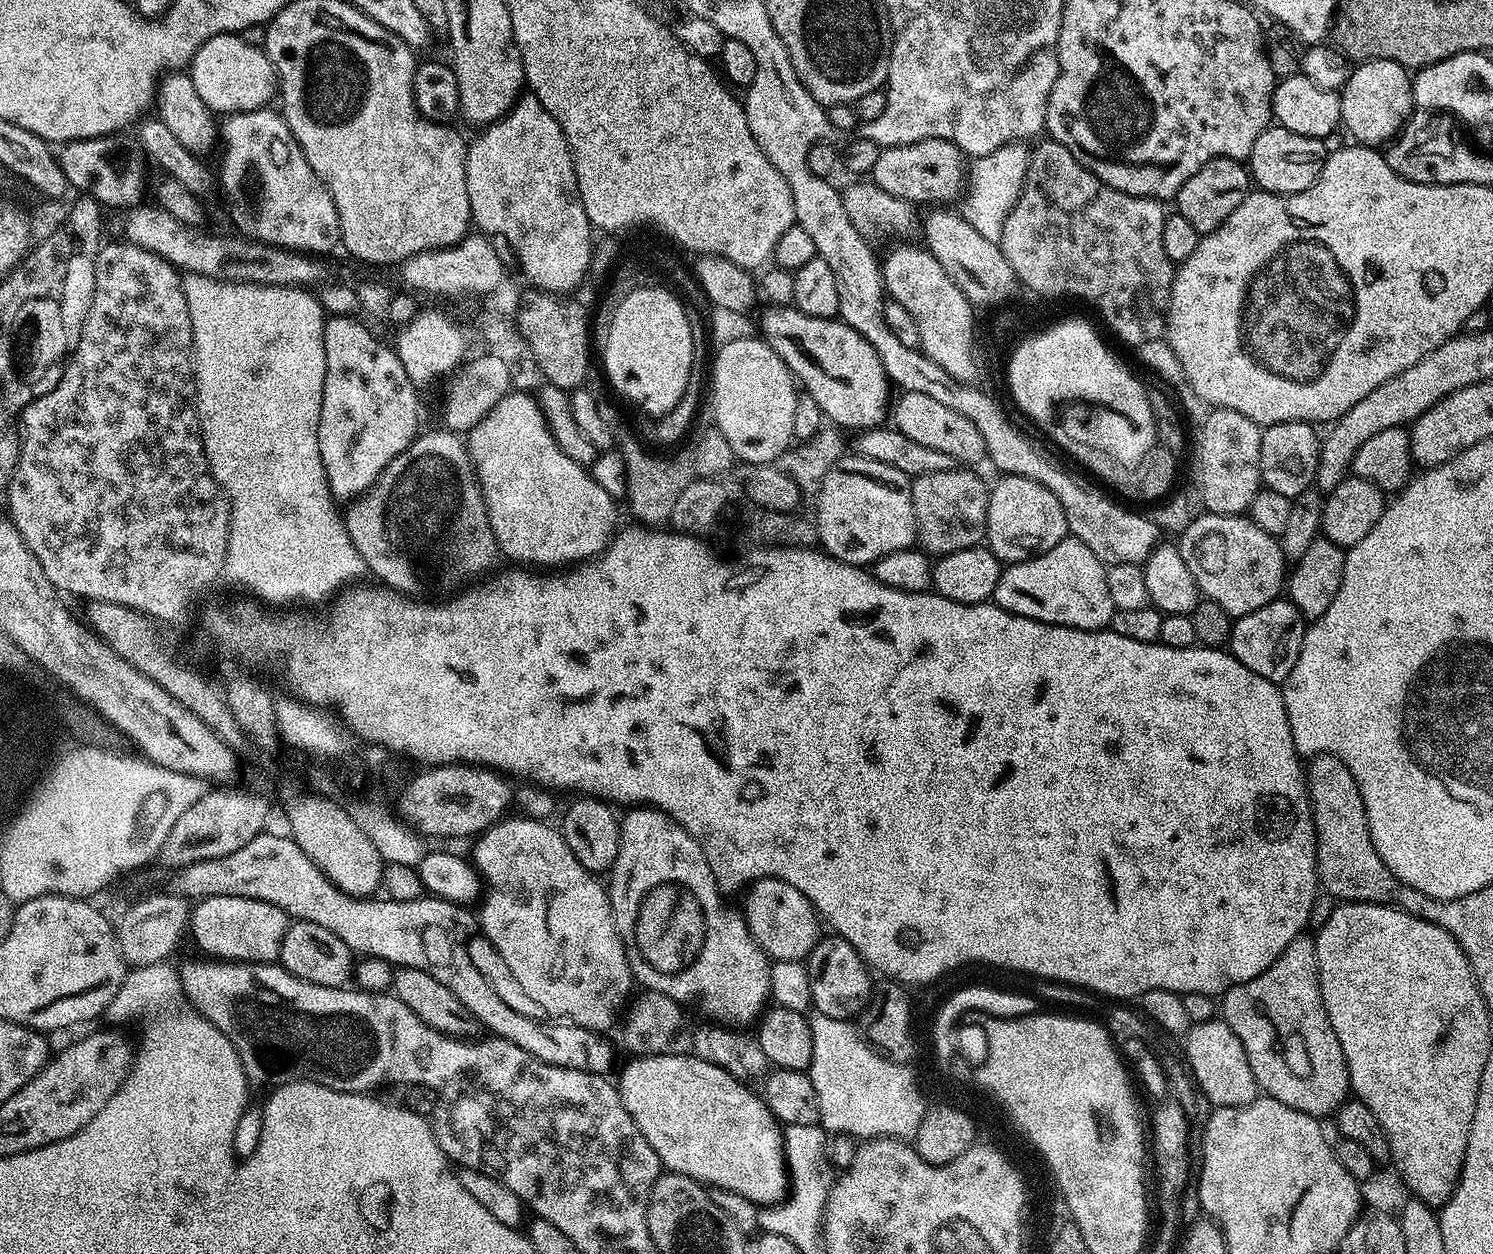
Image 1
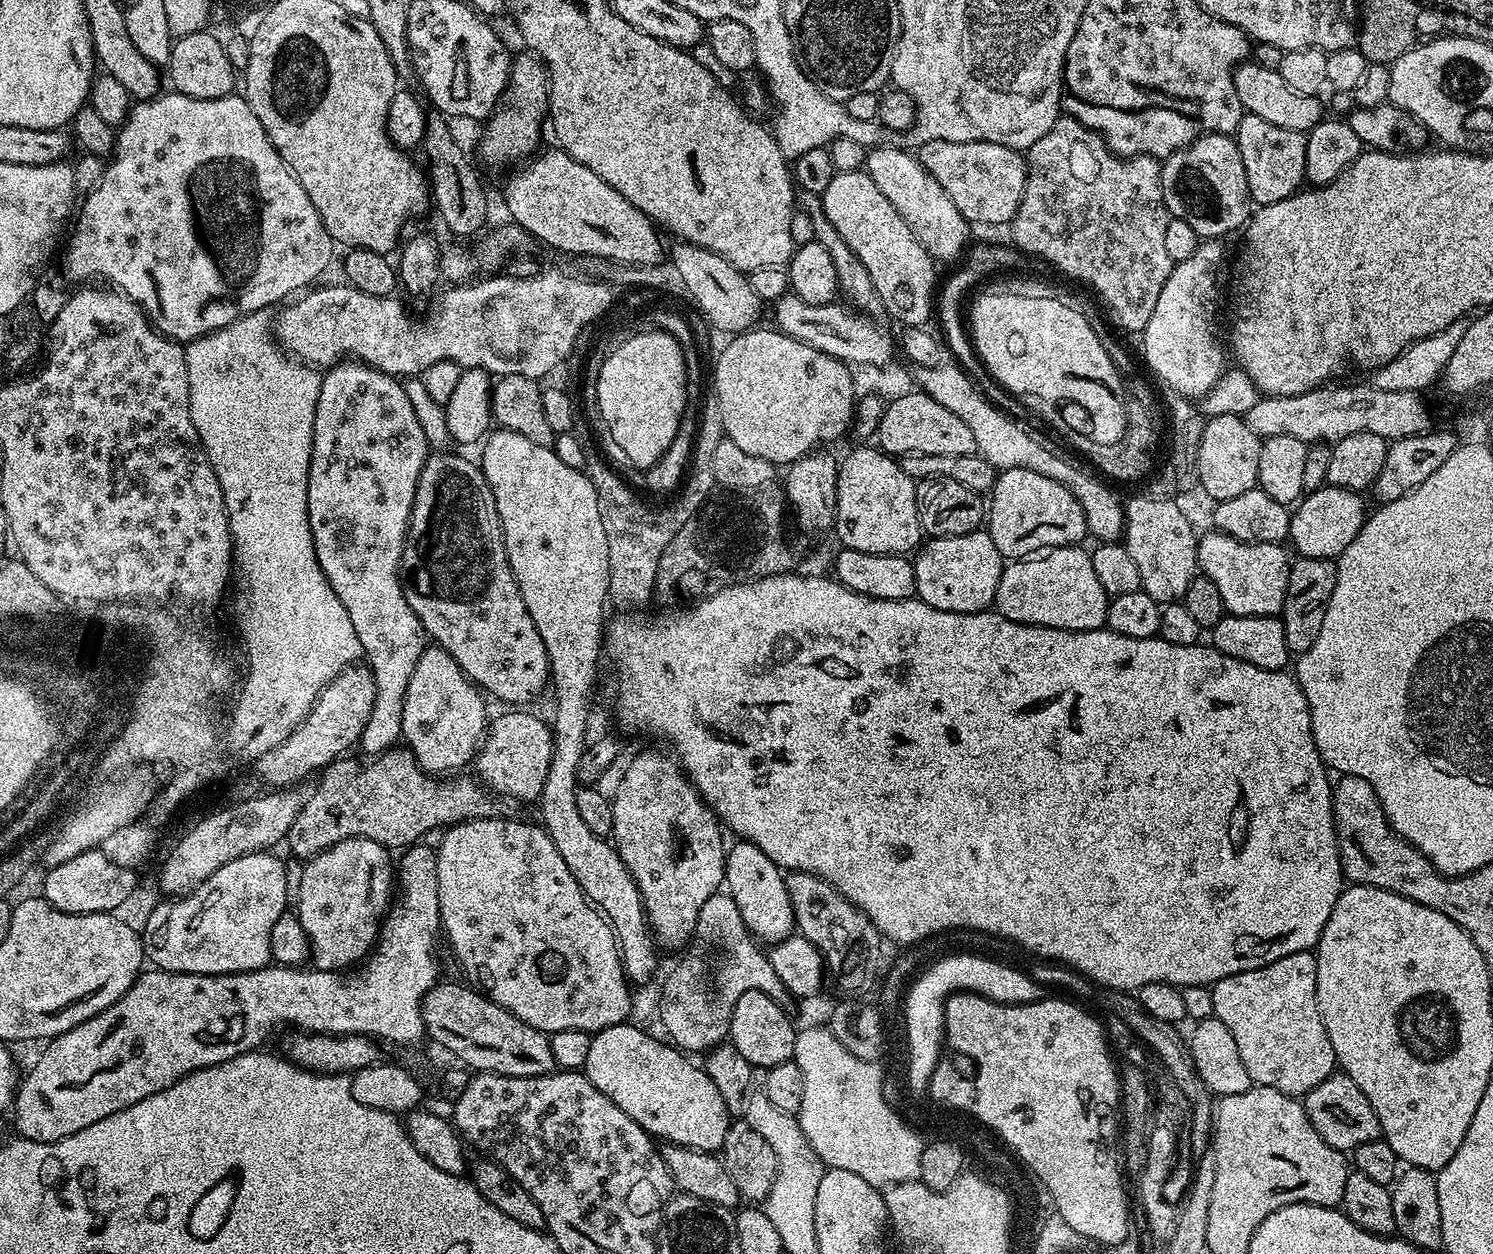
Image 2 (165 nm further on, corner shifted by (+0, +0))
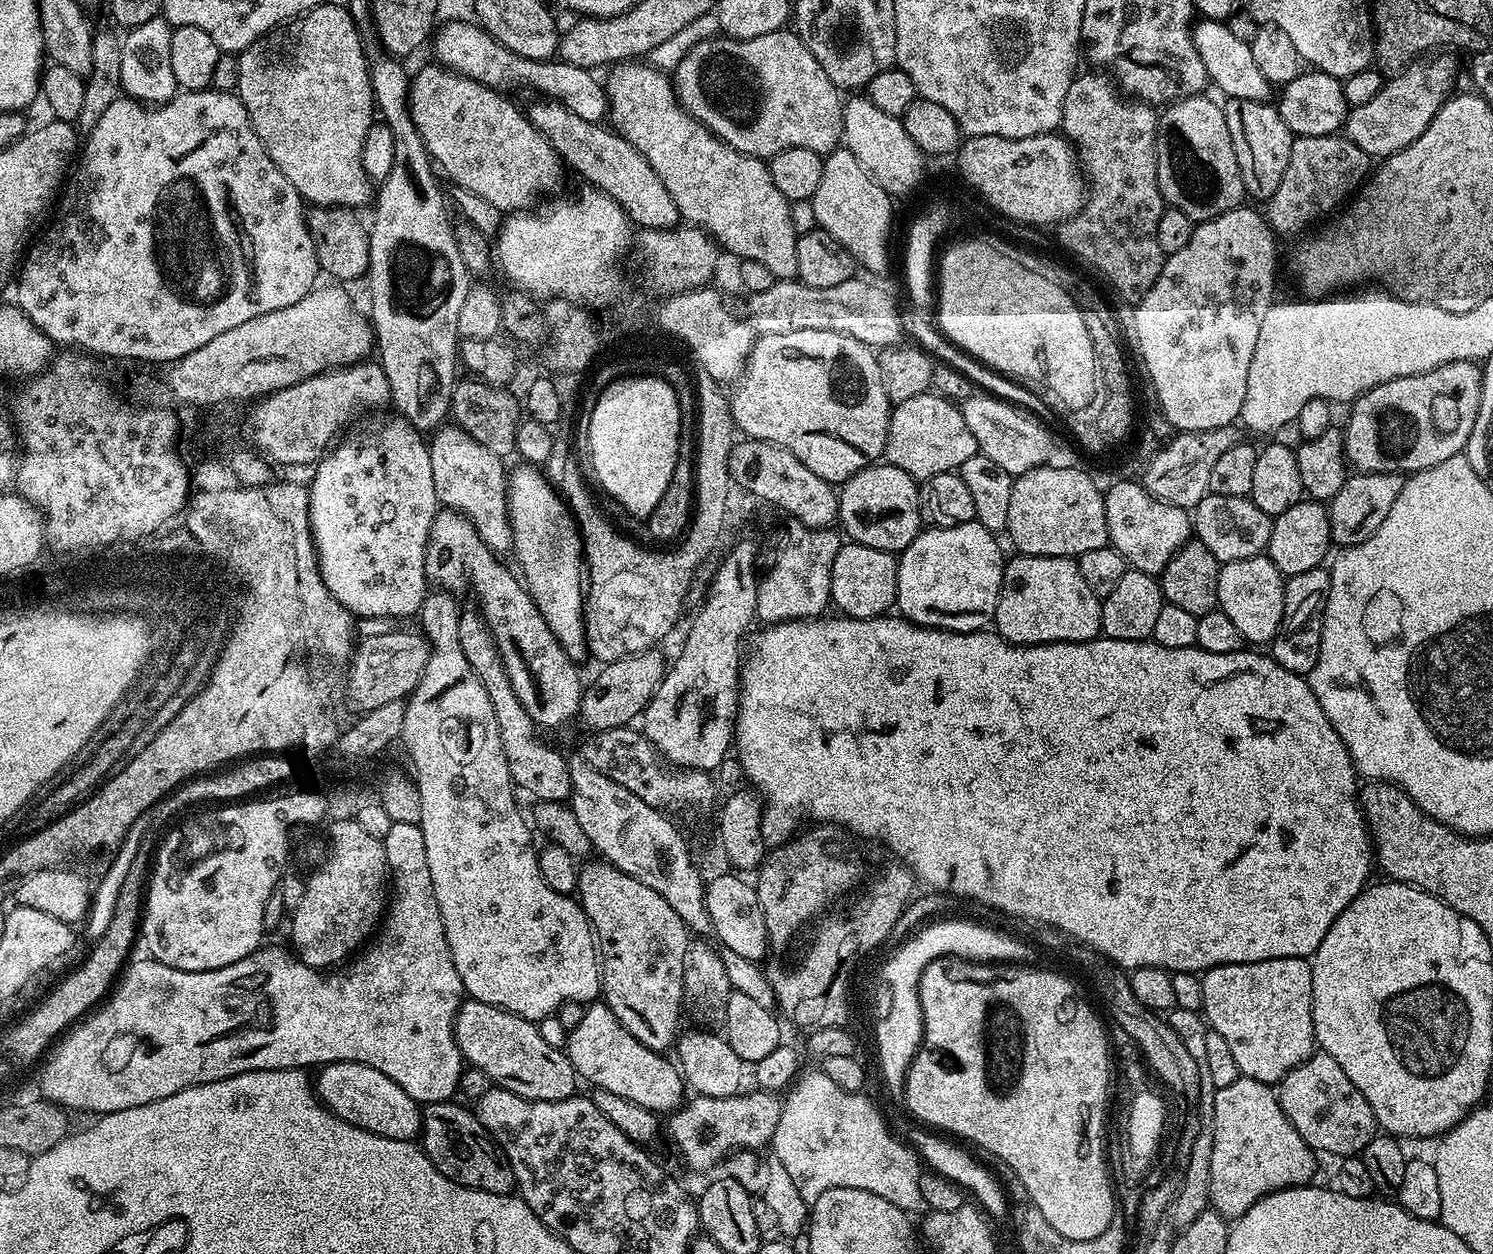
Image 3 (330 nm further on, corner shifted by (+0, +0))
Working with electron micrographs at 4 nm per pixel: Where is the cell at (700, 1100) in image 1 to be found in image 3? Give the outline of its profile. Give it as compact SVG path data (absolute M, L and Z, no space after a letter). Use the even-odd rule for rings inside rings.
M593 1002L583 1009L580 1021L571 1025L566 1051L568 1061L574 1066L577 1077L593 1089L610 1090L610 1094L619 1094L646 1106L657 1114L671 1114L685 1103L686 1085L683 1075L671 1059L661 1053L650 1050L630 1034L618 1022L618 1018L603 1002Z

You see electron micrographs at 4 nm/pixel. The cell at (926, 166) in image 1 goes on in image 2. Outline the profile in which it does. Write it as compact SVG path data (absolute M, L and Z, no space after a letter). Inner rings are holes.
M935 140L920 145L918 159L934 182L954 198L954 206L958 206L969 225L1007 225L1014 218L1028 177L1025 157L1017 149L998 146L994 142Z

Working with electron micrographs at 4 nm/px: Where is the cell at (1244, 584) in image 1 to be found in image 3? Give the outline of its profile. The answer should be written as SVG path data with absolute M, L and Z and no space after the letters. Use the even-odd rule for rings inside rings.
M1267 554L1220 565L1218 608L1226 614L1226 618L1230 618L1230 622L1234 622L1234 626L1238 626L1241 641L1248 643L1249 640L1252 646L1271 645L1278 634L1284 613L1285 579Z

